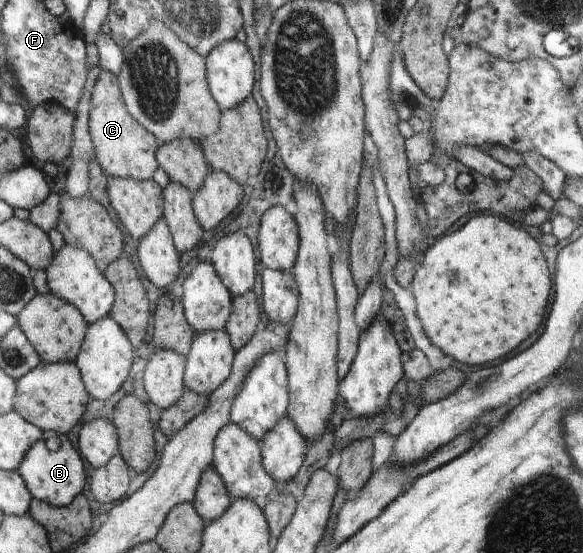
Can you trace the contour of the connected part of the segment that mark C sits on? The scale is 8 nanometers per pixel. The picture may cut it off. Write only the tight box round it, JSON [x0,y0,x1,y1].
[89,70,160,182]

